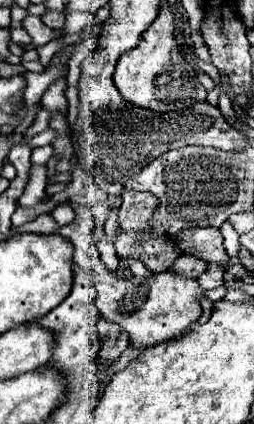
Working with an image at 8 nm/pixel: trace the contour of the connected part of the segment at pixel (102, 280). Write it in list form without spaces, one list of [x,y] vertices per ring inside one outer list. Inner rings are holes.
[[[104,267],[92,269],[96,281],[96,307],[104,321],[116,323],[120,331],[130,337],[130,347],[146,349],[156,343],[166,341],[166,337],[178,337],[182,329],[194,325],[200,315],[200,299],[204,297],[204,289],[196,279],[178,277],[172,271],[158,273],[154,277],[132,277],[132,279],[116,279],[108,277]]]

